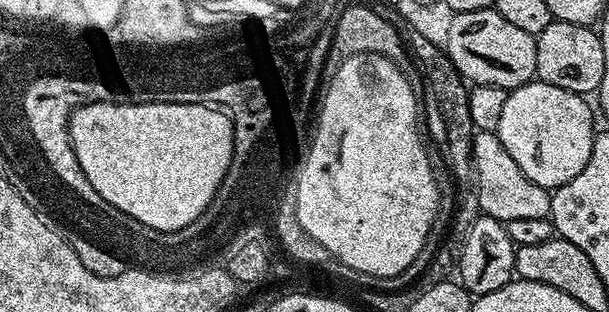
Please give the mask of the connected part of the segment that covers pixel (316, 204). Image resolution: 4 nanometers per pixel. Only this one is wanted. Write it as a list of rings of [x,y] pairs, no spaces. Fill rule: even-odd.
[[[351,55],[348,59],[340,59],[338,65],[340,68],[337,69],[336,72],[332,75],[332,80],[327,80],[326,89],[328,90],[328,100],[326,105],[319,105],[318,113],[320,113],[320,120],[316,123],[316,132],[312,135],[312,144],[308,147],[308,156],[304,159],[304,164],[300,167],[300,176],[297,179],[294,179],[295,186],[295,212],[298,221],[298,225],[302,227],[303,230],[306,231],[307,234],[310,235],[314,239],[314,241],[318,241],[319,244],[323,246],[326,250],[329,251],[331,258],[337,259],[338,262],[343,263],[344,265],[348,265],[349,267],[358,270],[361,273],[372,274],[374,277],[378,278],[388,278],[394,277],[395,275],[399,275],[402,273],[404,269],[412,261],[414,261],[414,257],[417,257],[419,250],[422,249],[425,241],[427,240],[428,234],[431,232],[431,222],[434,221],[434,217],[436,215],[436,210],[438,209],[439,203],[439,195],[438,189],[435,185],[435,174],[431,172],[431,165],[429,161],[429,152],[427,150],[424,151],[424,143],[420,140],[420,133],[422,137],[422,131],[419,127],[416,128],[416,113],[418,117],[418,95],[412,92],[412,87],[408,84],[408,79],[403,70],[397,67],[392,60],[387,59],[386,57],[382,57],[381,55]]]

